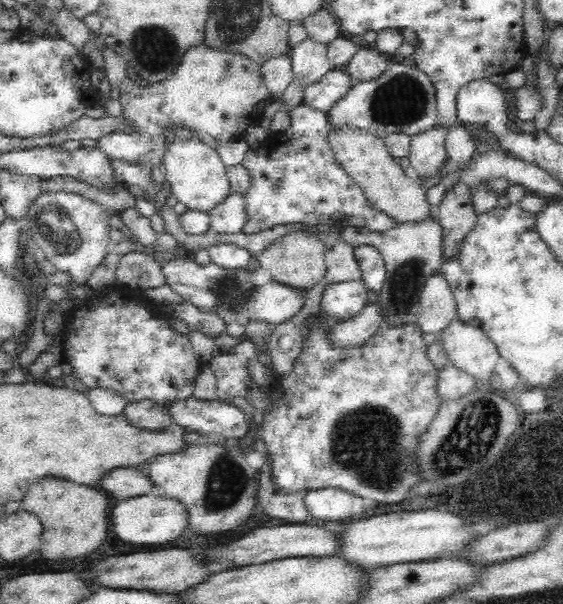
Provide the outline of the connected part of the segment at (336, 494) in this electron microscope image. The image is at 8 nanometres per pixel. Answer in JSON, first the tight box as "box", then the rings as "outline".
{"box":[304,486,368,521],"outline":[[[334,486],[307,490],[304,501],[310,517],[330,521],[354,520],[354,517],[360,517],[364,513],[364,505],[368,505],[366,499],[358,494]]]}

